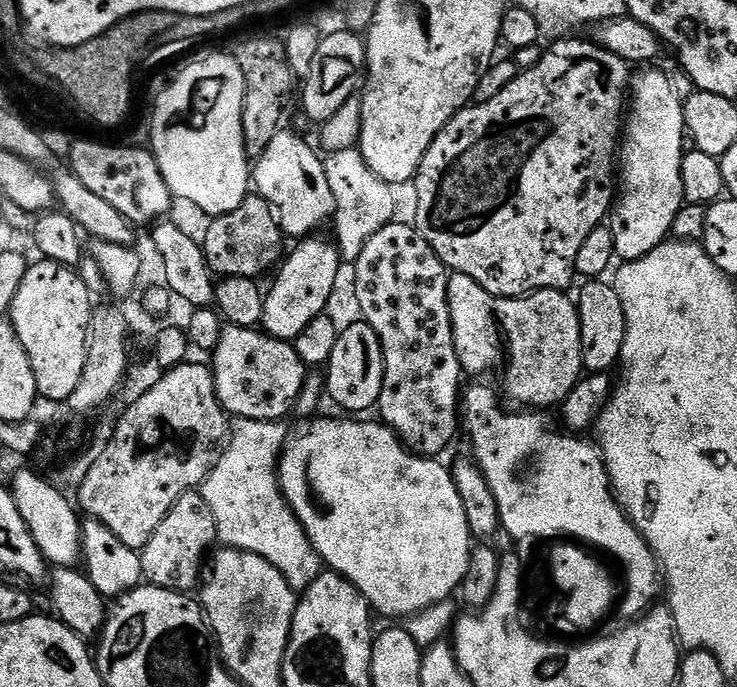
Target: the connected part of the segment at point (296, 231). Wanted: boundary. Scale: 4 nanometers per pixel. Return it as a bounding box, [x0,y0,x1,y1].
[254,130,336,238]

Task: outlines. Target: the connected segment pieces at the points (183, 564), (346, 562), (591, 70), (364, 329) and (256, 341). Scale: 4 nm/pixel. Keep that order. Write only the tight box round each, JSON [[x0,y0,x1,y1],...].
[[140,490,217,593],[278,418,474,618],[415,38,630,296],[326,322,384,414],[211,324,306,421]]

